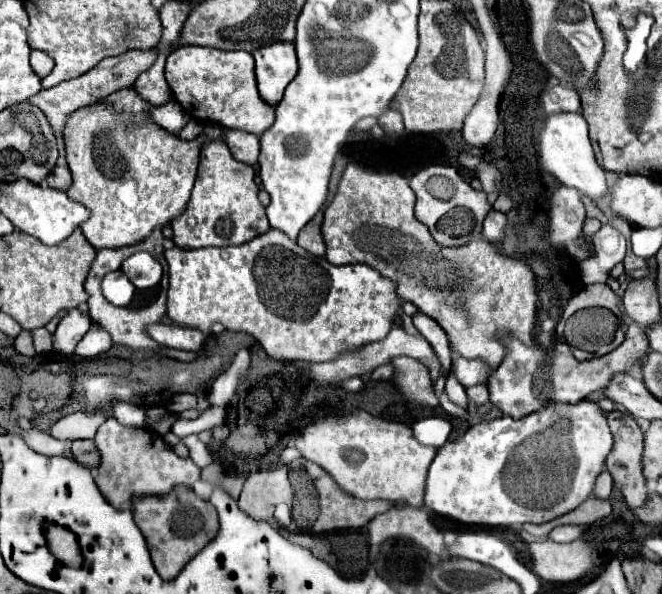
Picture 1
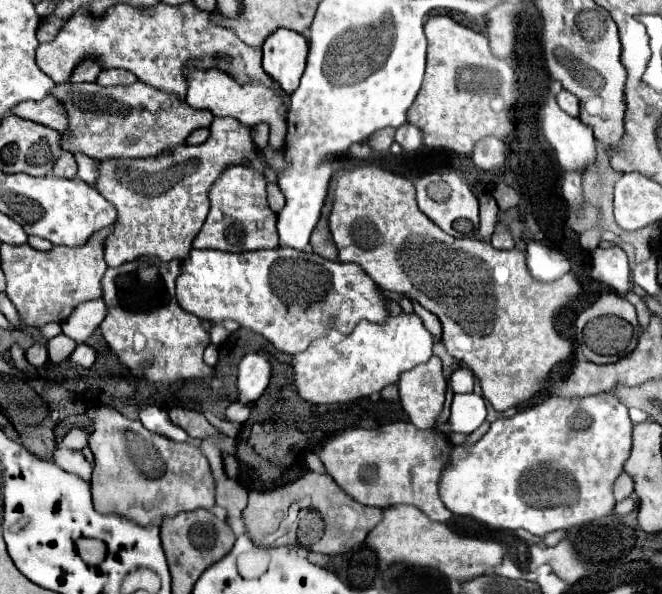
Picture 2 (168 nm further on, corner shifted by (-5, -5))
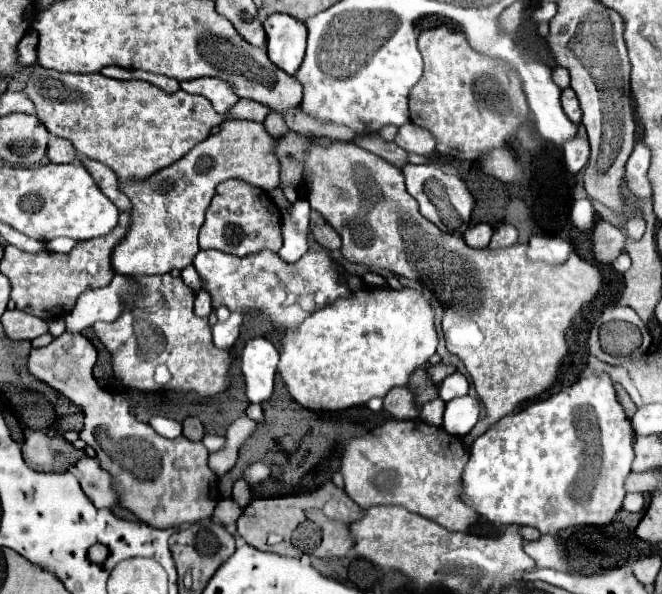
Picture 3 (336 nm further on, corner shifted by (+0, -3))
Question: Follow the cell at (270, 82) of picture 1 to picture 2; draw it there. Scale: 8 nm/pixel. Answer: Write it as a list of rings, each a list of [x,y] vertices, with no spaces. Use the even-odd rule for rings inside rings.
[[[277,28],[263,44],[263,68],[287,94],[291,94],[299,86],[307,52],[309,44],[305,36],[287,28]]]

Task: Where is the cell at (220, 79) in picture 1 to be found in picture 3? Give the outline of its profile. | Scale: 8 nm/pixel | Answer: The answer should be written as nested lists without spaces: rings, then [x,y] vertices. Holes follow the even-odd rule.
[[[220,78],[186,80],[186,82],[180,82],[180,88],[188,94],[200,94],[208,98],[218,114],[228,114],[238,102],[238,96],[234,94],[234,90],[226,86],[226,82],[222,82]]]

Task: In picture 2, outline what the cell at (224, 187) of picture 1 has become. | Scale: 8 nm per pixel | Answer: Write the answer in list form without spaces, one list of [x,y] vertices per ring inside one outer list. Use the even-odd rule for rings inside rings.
[[[231,166],[223,172],[223,176],[213,184],[209,192],[211,208],[209,216],[197,234],[193,246],[205,250],[223,250],[223,252],[247,252],[259,248],[277,248],[277,214],[267,204],[265,194],[265,178],[245,166]],[[227,232],[227,238],[225,238]]]

